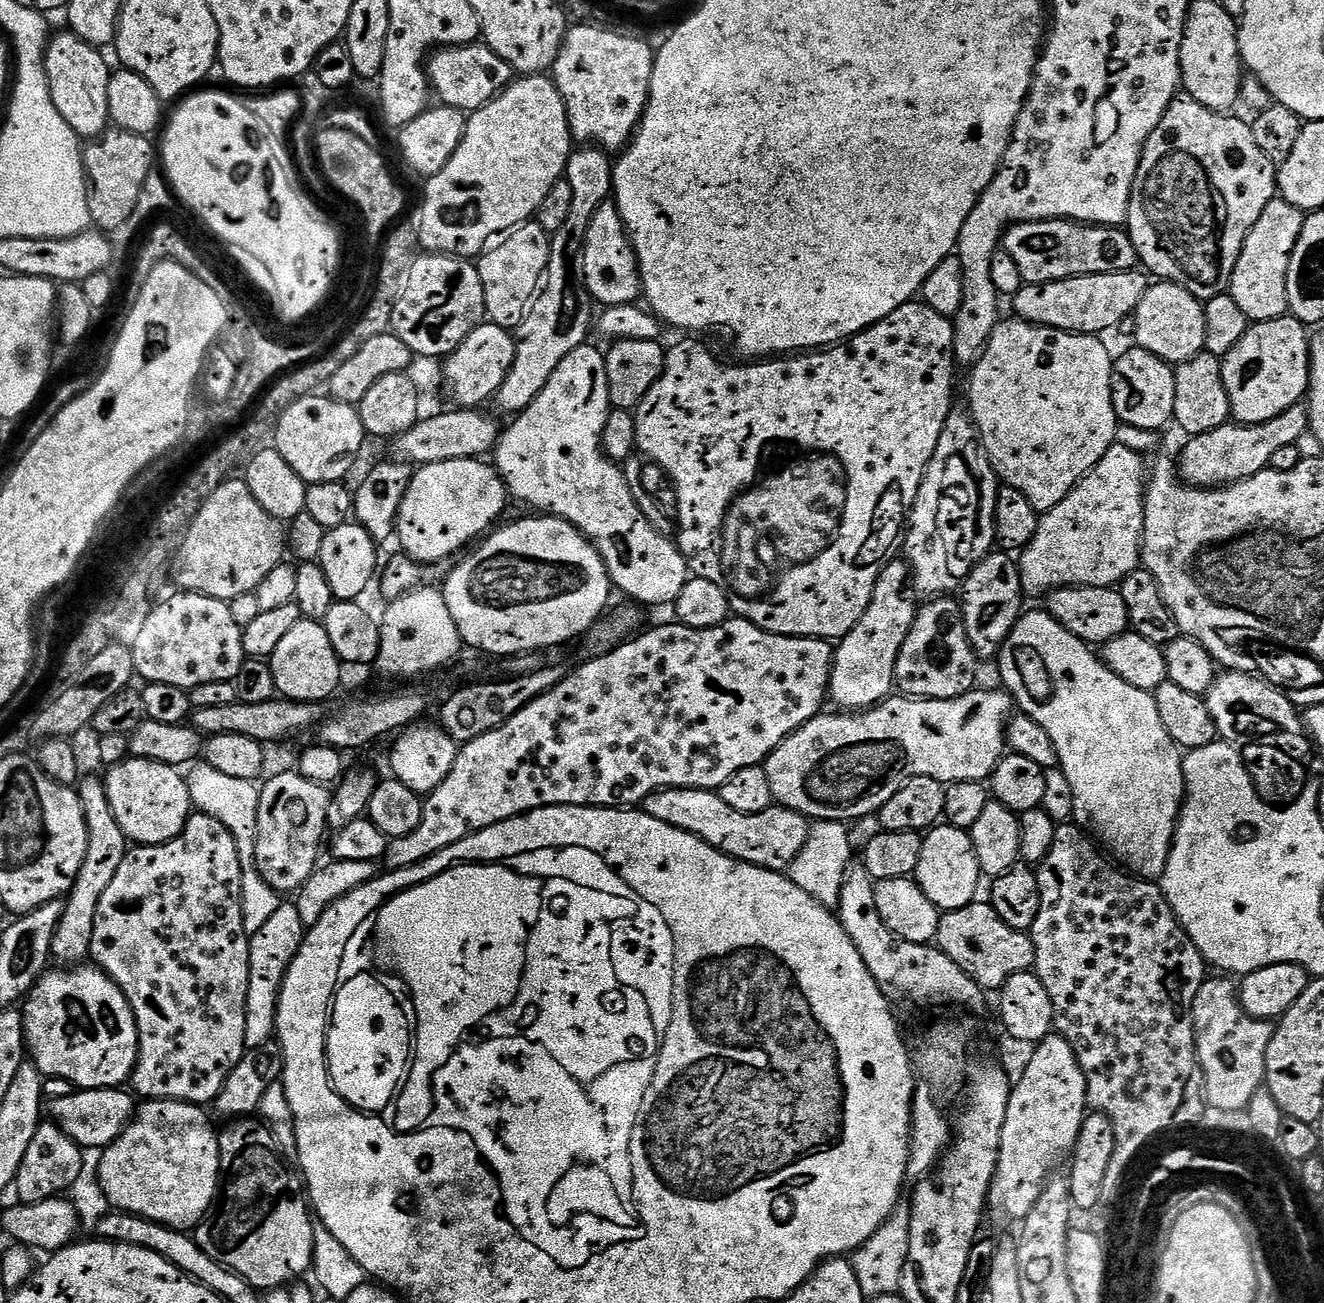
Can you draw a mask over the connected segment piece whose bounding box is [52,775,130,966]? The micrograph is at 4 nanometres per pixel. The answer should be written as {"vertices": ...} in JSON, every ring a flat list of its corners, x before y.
{"vertices":[[85,775,79,781,78,791,88,826,88,845,86,858,82,862,82,870,78,870,78,878,64,900,62,920,58,922,58,930,52,943,52,960,60,966,80,966,92,955,94,942,94,922,98,914,98,902,102,902,102,894,106,894,106,886,118,874,118,866,122,866,122,858,130,850,128,836,118,826,118,818,114,818,114,810,110,810,110,798,106,792,103,779,98,775]]}

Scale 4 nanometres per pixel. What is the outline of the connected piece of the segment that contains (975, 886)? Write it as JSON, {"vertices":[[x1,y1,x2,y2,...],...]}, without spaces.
{"vertices":[[944,822,933,827,923,841,914,879,922,886,926,898,930,898,930,902,934,902,941,913,962,910,962,906,973,903,977,899,976,891,980,888,982,873,971,835,965,829]]}

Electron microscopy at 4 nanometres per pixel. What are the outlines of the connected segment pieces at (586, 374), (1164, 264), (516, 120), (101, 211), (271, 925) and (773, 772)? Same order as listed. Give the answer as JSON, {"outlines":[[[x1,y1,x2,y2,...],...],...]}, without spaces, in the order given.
{"outlines":[[[585,342,578,346,550,374,550,382,534,398,534,402,525,412,519,413,512,425,505,427,500,433,494,449,494,468,499,472,503,487,508,489,509,497,521,505,529,504,537,513,559,516,561,520,570,522,598,550,604,559,608,571,608,579,617,589,625,592,629,601,637,605,668,604,675,605,678,594,682,594,682,586,690,579,688,562,679,547,669,537,662,535,642,514,638,502,634,502,634,494,630,494,630,486,624,477,623,467,615,460,609,460,604,451,604,427,608,424,608,413,612,411,610,390,606,378,605,353,591,348]],[[1187,94,1173,100,1166,110,1166,114,1162,114,1162,122,1158,122,1158,126,1154,126,1154,134,1150,134,1150,138,1142,150,1138,174,1134,178,1134,186,1128,203,1126,231,1129,238,1134,242,1139,263,1141,265,1145,264,1143,267,1153,277,1169,284,1182,286,1201,302,1213,300,1214,297,1223,296,1229,291,1234,266,1238,262,1238,254,1242,254,1242,246,1246,242,1250,230,1262,218,1262,210,1266,210,1266,206,1278,192,1276,186,1277,165,1272,164,1270,158,1266,158,1266,154,1262,154,1262,150,1258,150,1258,145,1254,143,1251,123,1247,119,1239,120,1238,117,1232,115,1236,114,1225,114,1210,110,1206,106,1202,106,1202,102,1198,102,1193,96]],[[548,74,521,75,513,79,499,96,467,117,458,150,454,150,450,162,446,162,441,172,427,177,424,205,418,219,421,249,425,253,447,252,449,256,479,257,490,242,535,217,538,206,542,206,546,194,550,194,550,186,562,179,573,151,572,127,568,125,568,111,556,81]],[[109,130,103,136,96,137,83,149,84,172,88,175,88,196,96,196,94,210,90,212,92,224,105,234,114,234,134,214,142,190,149,187,148,175,152,172,152,163,158,156,152,153,153,141,147,136,133,132]],[[282,902,278,910,249,939,248,942,248,993,246,994,246,1042,245,1049,257,1048,269,1043,276,1030,276,1011,284,976,290,962,302,946,306,929,298,914,295,902]],[[973,690,949,700,921,700,893,694,870,708,832,710,829,716,821,714,807,720,798,731,791,732,762,765,766,778,770,778,773,801,813,821,853,822,871,812,872,815,879,813,881,806,890,802,906,781,919,776,934,778,945,786,967,780,987,781,1006,754,1006,729,1014,712,1014,701,1003,690,980,691]]]}

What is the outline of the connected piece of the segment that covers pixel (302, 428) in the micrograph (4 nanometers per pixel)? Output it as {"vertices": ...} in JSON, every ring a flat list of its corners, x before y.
{"vertices":[[301,395,298,402,291,404,280,415,280,421,276,423,274,433,276,452,282,454,282,458,286,458,286,462,290,462,290,470,294,470,294,474,298,474,298,478,302,478,307,485,344,481,350,471,350,466,354,464,358,450,361,449,362,440,365,435,362,418,359,411,353,405,333,400,331,395,323,395]]}

